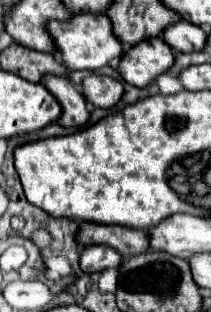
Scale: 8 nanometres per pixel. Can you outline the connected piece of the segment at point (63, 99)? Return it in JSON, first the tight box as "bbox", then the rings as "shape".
{"bbox":[41,74,89,128],"shape":[[[45,74],[41,80],[43,86],[55,96],[55,100],[61,106],[61,114],[57,124],[67,126],[67,128],[77,128],[83,126],[89,120],[89,108],[85,104],[85,98],[75,86],[65,78],[65,76],[55,76],[55,74]]]}

